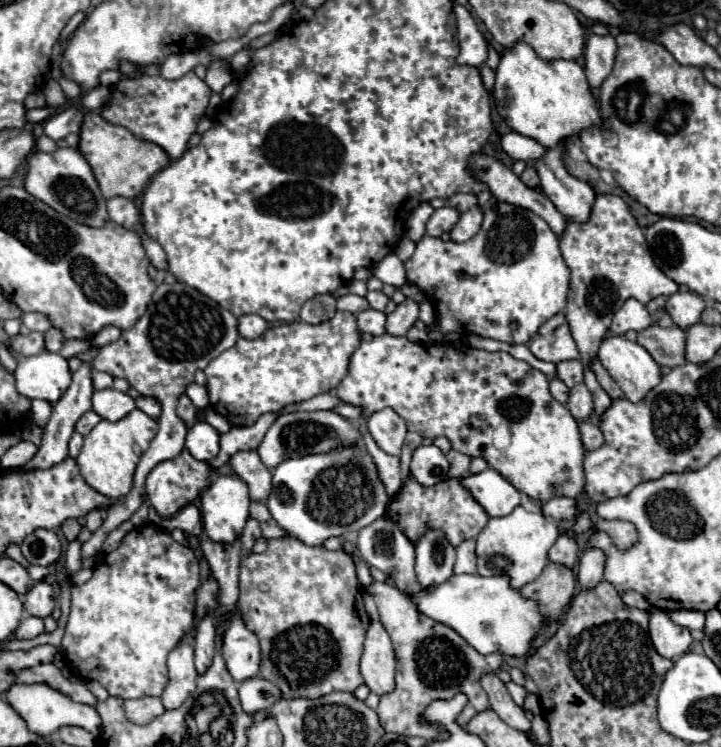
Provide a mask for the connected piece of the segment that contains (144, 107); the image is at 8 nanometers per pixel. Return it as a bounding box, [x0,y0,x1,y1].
[100,60,212,160]

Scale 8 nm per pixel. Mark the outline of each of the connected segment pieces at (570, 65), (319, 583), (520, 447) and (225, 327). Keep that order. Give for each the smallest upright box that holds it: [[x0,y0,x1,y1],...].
[[494,40,602,148],[238,536,370,698],[332,334,584,500],[82,282,238,558]]

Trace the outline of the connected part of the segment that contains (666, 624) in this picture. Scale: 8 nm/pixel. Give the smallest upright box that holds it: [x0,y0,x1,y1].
[650,610,692,660]

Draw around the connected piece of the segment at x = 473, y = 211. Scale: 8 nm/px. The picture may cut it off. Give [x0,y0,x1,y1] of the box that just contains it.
[450,204,484,242]

